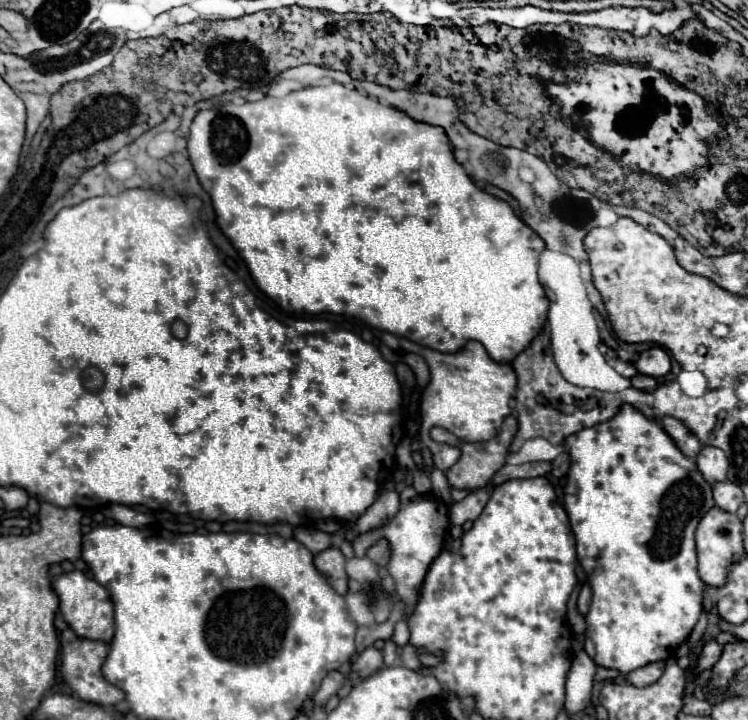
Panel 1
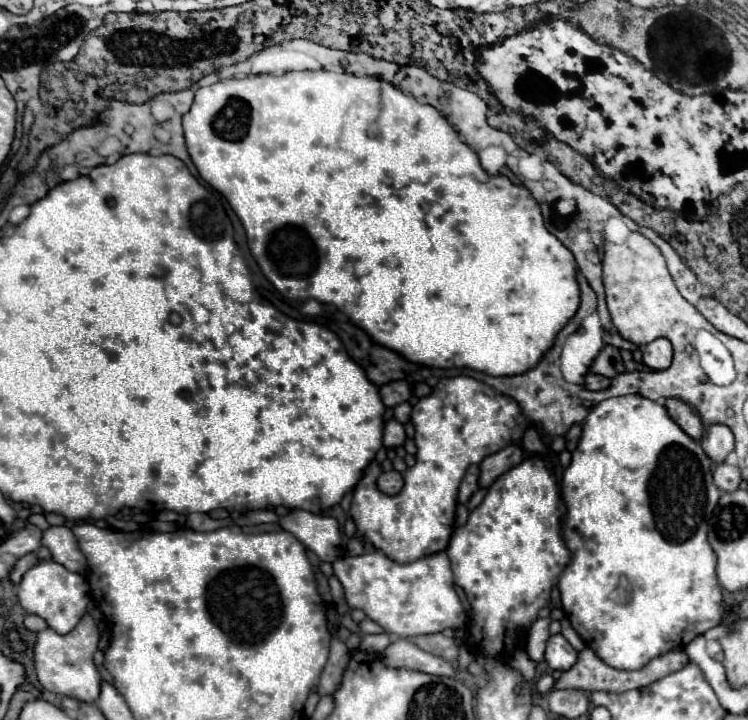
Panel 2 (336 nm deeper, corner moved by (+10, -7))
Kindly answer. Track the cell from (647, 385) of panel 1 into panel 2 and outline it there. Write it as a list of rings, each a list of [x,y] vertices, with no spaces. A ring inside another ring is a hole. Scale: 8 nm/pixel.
[[[588,373],[584,379],[584,387],[590,391],[600,391],[600,389],[606,389],[608,385],[610,385],[610,379],[596,375],[596,373]]]

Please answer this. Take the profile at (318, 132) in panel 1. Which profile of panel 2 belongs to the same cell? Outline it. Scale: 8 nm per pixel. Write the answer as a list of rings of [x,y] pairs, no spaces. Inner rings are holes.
[[[295,39],[280,43],[280,45],[264,47],[262,51],[250,55],[246,61],[222,68],[218,72],[218,83],[214,83],[214,85],[210,85],[210,87],[200,87],[200,89],[196,91],[196,95],[194,95],[192,109],[182,117],[188,153],[190,153],[192,161],[194,161],[194,165],[196,165],[200,177],[202,177],[208,185],[212,185],[216,191],[220,191],[220,193],[228,199],[228,203],[230,203],[230,207],[236,211],[236,215],[240,217],[240,221],[242,221],[242,225],[244,225],[244,229],[246,229],[246,235],[248,235],[250,251],[252,251],[252,255],[256,257],[256,261],[258,261],[262,273],[264,273],[264,275],[272,281],[272,285],[274,285],[284,297],[288,297],[288,299],[296,299],[296,301],[316,299],[316,301],[320,301],[320,303],[338,307],[340,311],[344,311],[346,315],[350,315],[350,317],[354,319],[354,323],[356,323],[358,327],[362,327],[378,345],[396,351],[398,355],[402,355],[402,357],[404,357],[406,361],[410,361],[410,363],[428,365],[428,367],[440,367],[440,369],[452,369],[452,367],[458,367],[458,369],[474,369],[474,371],[482,371],[482,373],[494,375],[494,377],[500,377],[500,375],[522,375],[522,373],[534,369],[534,367],[540,363],[540,359],[544,357],[544,353],[554,345],[556,335],[566,327],[566,323],[570,321],[570,317],[574,317],[574,313],[578,311],[578,305],[580,305],[580,287],[578,287],[578,281],[576,281],[576,261],[574,261],[574,255],[546,229],[538,201],[532,197],[532,193],[530,193],[524,185],[514,185],[506,175],[488,175],[486,171],[482,171],[476,151],[472,151],[466,143],[460,141],[460,137],[458,137],[458,133],[454,131],[454,127],[446,121],[446,117],[444,117],[436,107],[418,103],[412,95],[406,95],[404,91],[400,91],[400,89],[394,87],[392,83],[380,81],[378,77],[356,77],[356,75],[350,75],[350,73],[324,71],[322,65],[314,65],[314,59],[312,59],[310,55],[306,55],[304,51],[298,51],[298,49],[288,47],[288,45],[292,45],[294,41],[306,41],[306,39]]]

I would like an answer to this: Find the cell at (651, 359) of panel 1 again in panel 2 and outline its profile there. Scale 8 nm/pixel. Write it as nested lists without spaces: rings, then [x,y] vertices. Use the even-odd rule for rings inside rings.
[[[664,337],[654,339],[652,343],[648,343],[644,347],[642,359],[650,369],[668,369],[670,363],[672,363],[672,345],[670,345],[670,341],[664,339]]]

